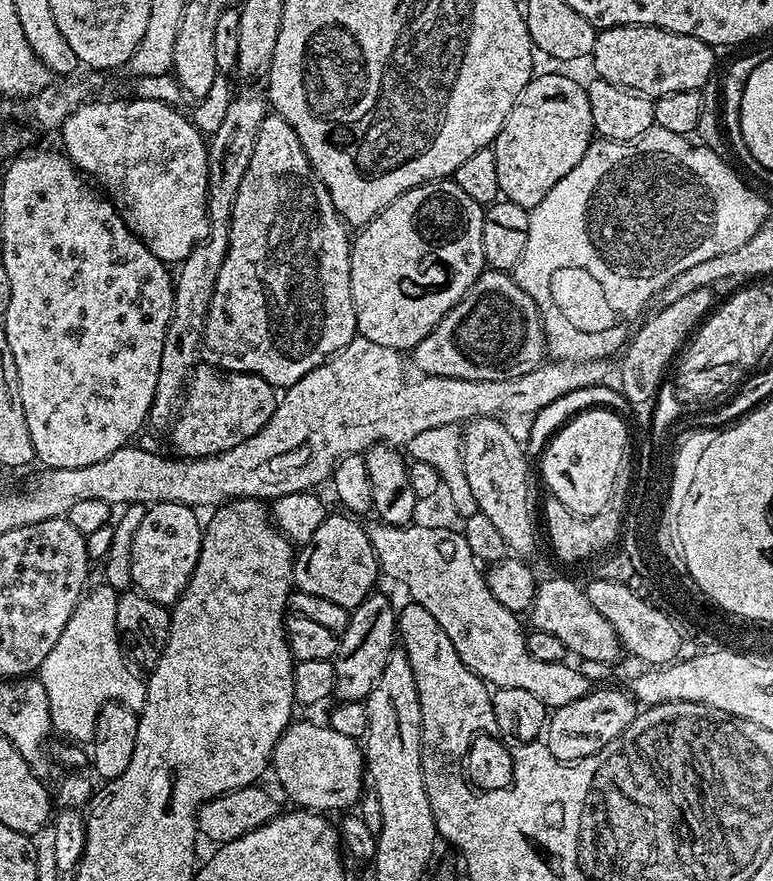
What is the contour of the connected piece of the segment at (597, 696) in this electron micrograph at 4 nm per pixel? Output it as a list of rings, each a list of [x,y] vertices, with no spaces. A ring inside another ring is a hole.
[[[612,686],[593,687],[582,698],[551,713],[546,724],[546,743],[554,758],[569,762],[586,758],[602,750],[606,742],[618,738],[618,734],[622,734],[622,730],[626,730],[630,722],[634,722],[638,711],[637,701],[625,689],[624,693],[620,688],[608,687]]]

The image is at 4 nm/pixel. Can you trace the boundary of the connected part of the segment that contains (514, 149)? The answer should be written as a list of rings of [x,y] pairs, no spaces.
[[[561,74],[533,75],[518,94],[502,130],[495,138],[498,186],[503,199],[529,210],[538,206],[592,145],[594,129],[588,89]]]

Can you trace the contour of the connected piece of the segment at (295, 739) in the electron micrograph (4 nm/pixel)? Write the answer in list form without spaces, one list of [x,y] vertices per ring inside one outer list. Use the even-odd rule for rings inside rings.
[[[304,720],[293,722],[280,736],[272,752],[271,767],[276,768],[280,788],[300,810],[332,814],[335,808],[348,810],[359,805],[366,792],[366,761],[361,745],[346,734],[338,734],[330,726],[311,724]]]

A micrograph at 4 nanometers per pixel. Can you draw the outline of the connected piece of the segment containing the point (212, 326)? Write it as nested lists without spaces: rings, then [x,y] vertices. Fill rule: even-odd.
[[[275,114],[265,115],[262,126],[258,130],[258,138],[254,142],[254,154],[250,154],[250,166],[242,177],[242,186],[238,186],[238,198],[234,198],[234,210],[230,222],[230,242],[226,250],[226,258],[222,262],[222,270],[218,270],[218,282],[214,286],[214,294],[210,302],[210,310],[204,327],[202,356],[209,364],[216,365],[230,372],[248,372],[261,376],[277,390],[289,388],[294,382],[301,380],[310,370],[314,370],[329,360],[336,352],[340,352],[357,336],[356,315],[350,294],[350,232],[332,205],[328,187],[316,176],[312,164],[302,150],[302,142],[298,142],[298,134],[294,134],[294,126],[286,122],[286,118]]]

